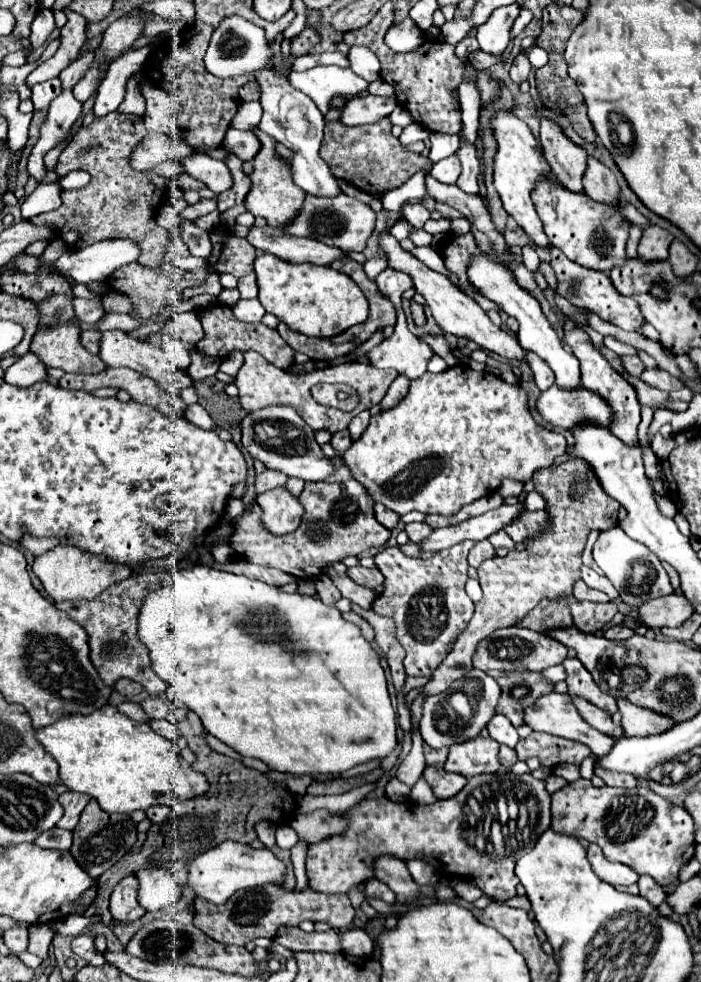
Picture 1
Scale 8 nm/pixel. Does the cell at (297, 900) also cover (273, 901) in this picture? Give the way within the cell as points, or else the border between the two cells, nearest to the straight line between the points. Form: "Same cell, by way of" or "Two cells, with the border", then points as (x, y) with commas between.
Same cell, by way of (285, 900)

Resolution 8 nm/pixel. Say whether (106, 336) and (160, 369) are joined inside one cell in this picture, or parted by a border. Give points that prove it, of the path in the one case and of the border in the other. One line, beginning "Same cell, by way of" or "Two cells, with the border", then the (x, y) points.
Same cell, by way of (109, 342)

